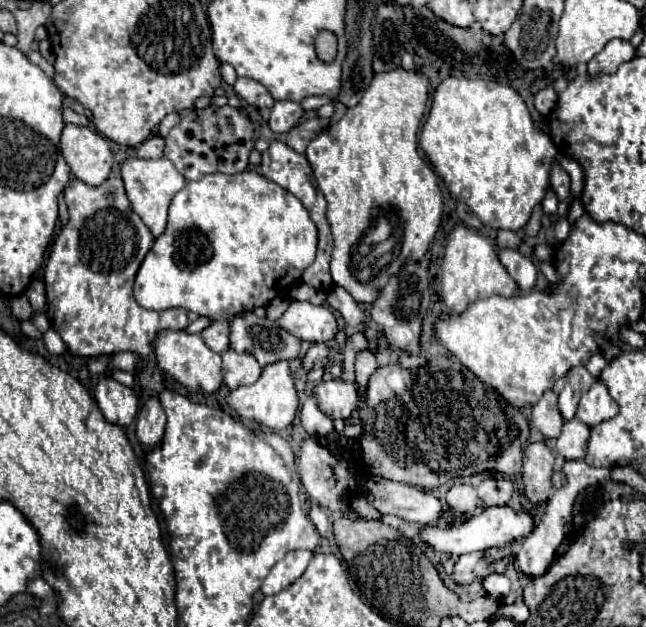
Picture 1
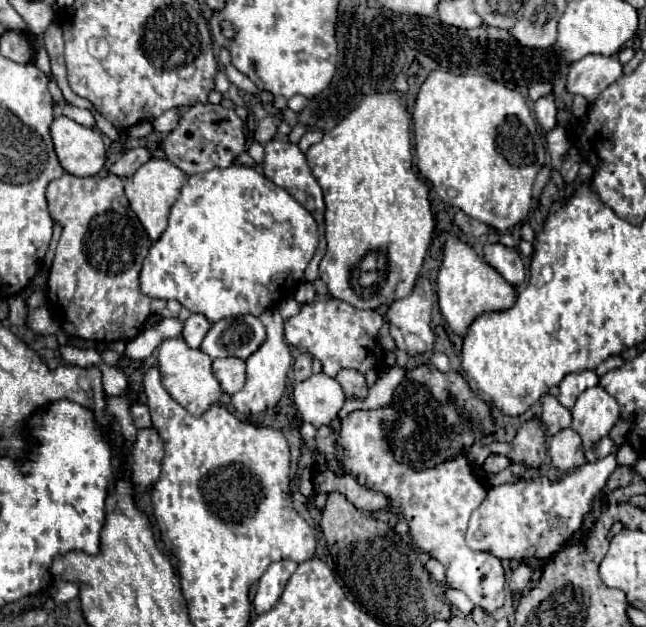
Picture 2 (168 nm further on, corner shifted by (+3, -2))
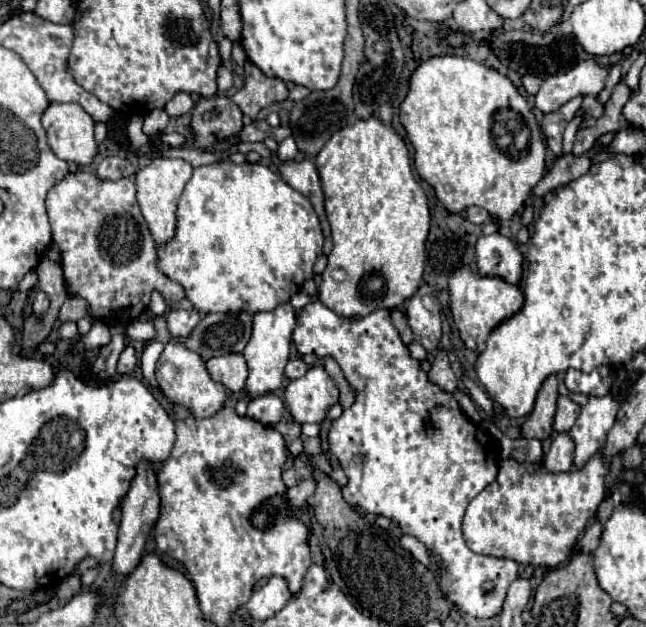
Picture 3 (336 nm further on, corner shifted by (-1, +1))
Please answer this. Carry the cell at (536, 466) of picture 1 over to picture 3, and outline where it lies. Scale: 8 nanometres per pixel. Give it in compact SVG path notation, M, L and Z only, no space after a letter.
M550 375L542 383L534 409L522 425L524 437L538 437L538 439L550 437L556 413L556 401L558 401L558 375Z

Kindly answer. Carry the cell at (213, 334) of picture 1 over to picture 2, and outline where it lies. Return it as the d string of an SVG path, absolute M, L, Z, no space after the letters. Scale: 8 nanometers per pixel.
M192 314L186 322L184 322L184 340L190 348L200 348L202 340L206 338L206 332L212 328L212 324L206 320L206 316L202 314Z

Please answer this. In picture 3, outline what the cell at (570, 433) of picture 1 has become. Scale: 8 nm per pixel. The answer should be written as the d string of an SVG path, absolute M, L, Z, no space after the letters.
M558 433L552 441L550 451L544 455L544 467L550 473L564 473L572 469L574 461L574 443L568 433Z

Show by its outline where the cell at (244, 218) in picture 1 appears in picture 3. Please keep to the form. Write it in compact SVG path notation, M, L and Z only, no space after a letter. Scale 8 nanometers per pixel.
M224 159L194 169L178 203L176 235L158 247L158 267L184 287L186 297L200 313L244 311L254 315L258 311L274 311L278 305L290 301L302 289L304 281L312 279L312 267L322 253L322 241L314 207L280 173L262 163L234 165Z

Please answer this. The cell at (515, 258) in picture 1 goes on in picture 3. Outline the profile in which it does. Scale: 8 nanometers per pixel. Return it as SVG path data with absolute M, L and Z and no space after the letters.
M500 233L478 237L474 255L482 277L500 277L510 285L516 285L522 279L524 257L508 237Z

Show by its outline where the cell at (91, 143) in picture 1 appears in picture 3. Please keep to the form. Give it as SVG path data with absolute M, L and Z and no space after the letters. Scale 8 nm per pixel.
M50 103L42 115L50 149L64 161L88 165L98 145L94 141L94 121L78 103Z

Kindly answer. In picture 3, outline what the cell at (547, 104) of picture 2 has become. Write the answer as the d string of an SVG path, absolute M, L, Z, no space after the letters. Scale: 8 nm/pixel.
M582 61L582 65L576 65L566 73L548 77L534 95L534 103L542 113L552 113L576 95L600 93L606 77L608 69L604 65L598 65L596 61Z

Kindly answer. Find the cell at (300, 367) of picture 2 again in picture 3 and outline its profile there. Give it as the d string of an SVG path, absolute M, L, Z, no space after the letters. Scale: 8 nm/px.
M290 359L290 361L286 363L284 375L286 375L288 379L298 379L298 377L302 377L306 371L308 371L308 365L306 365L302 359Z

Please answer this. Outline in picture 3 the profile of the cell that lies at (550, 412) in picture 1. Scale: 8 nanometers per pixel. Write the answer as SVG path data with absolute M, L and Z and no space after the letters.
M558 397L558 409L556 409L556 419L554 419L554 429L558 433L568 431L574 425L574 421L578 419L578 413L580 413L580 405L578 403L574 403L568 397Z

